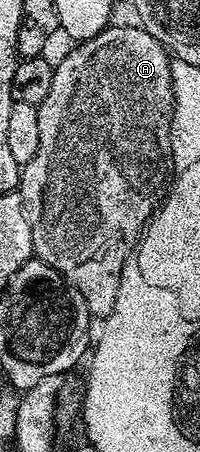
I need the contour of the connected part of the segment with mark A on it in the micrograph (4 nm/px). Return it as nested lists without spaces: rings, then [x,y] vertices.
[[[107,26],[100,34],[91,40],[83,40],[73,45],[74,49],[54,64],[52,86],[48,90],[48,98],[38,105],[40,118],[40,147],[36,150],[36,158],[32,162],[21,165],[20,193],[23,198],[23,208],[28,218],[29,229],[32,232],[33,255],[43,260],[52,270],[56,270],[84,298],[84,306],[88,306],[91,317],[104,318],[112,314],[112,306],[116,306],[116,294],[120,290],[120,278],[126,265],[126,259],[138,246],[138,238],[146,231],[150,217],[158,211],[168,181],[172,176],[172,157],[170,155],[170,131],[174,117],[174,87],[172,86],[172,57],[165,46],[152,34],[148,34],[140,26],[134,28],[114,28]]]

